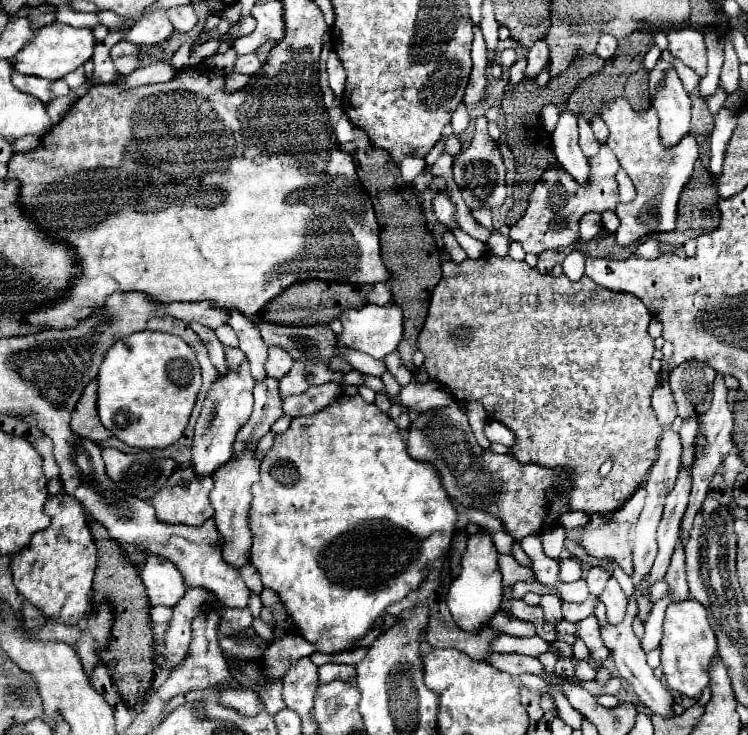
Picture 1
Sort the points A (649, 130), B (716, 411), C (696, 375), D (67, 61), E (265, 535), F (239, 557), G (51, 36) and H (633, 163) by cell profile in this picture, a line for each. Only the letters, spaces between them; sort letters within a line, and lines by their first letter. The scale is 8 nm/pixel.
A H
B
C
D G
E
F

